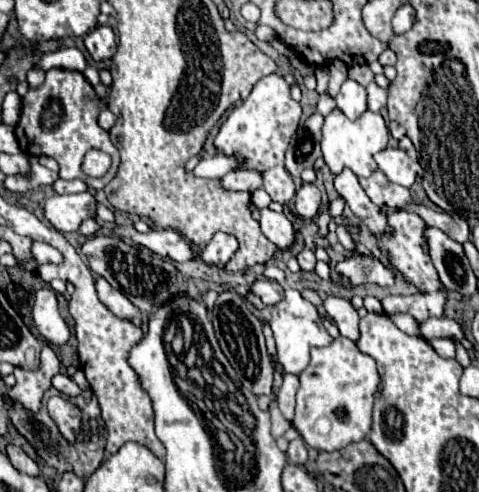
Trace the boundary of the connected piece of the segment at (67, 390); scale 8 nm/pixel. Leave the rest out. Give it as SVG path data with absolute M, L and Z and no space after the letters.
M56 374L54 380L52 380L54 388L58 388L62 394L74 398L74 396L80 396L82 390L76 386L76 382L70 378L70 376L64 376L64 374Z

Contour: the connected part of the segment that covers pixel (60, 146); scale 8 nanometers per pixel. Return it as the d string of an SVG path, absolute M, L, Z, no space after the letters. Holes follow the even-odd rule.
M48 70L46 84L36 90L28 90L22 98L22 114L16 124L16 138L24 154L50 156L58 162L58 176L64 180L84 180L90 190L104 188L118 170L120 156L106 130L98 126L98 114L106 108L106 100L98 98L92 84L80 72L72 70ZM88 150L102 150L112 156L112 168L104 178L90 178L82 172L82 158Z

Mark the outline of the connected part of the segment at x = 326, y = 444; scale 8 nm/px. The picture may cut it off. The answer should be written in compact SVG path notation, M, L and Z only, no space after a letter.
M340 336L326 348L312 348L312 360L300 374L292 426L300 432L304 442L316 450L332 452L352 442L360 442L370 432L378 384L380 376L376 362L370 356L364 356L352 340Z

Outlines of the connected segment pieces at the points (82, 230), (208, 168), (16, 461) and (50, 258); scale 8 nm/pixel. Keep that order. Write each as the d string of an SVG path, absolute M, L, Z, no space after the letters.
M86 218L82 224L80 224L80 228L78 228L78 234L82 234L82 236L94 236L98 230L102 228L102 224L98 222L98 220L94 220L94 218Z
M218 154L218 156L212 156L212 158L204 158L194 168L194 174L200 176L200 178L222 178L224 174L232 172L234 168L240 168L240 164L242 164L240 158Z
M10 444L8 446L8 458L12 462L12 466L16 470L20 470L22 474L28 474L28 476L40 476L40 470L38 470L38 464L20 448L20 446L14 446Z
M34 242L32 244L32 254L36 256L38 264L62 264L64 262L62 252L56 250L50 244L44 244L44 242Z

